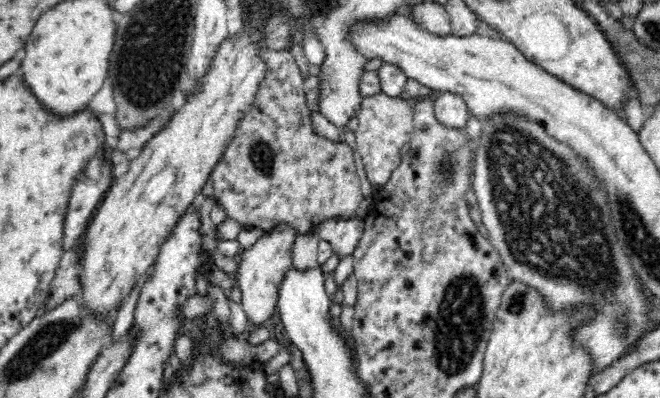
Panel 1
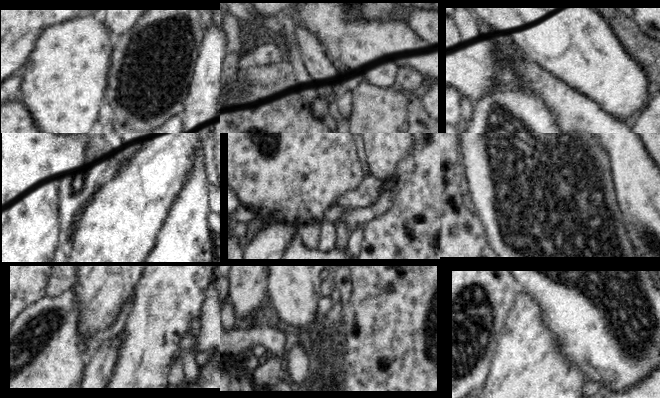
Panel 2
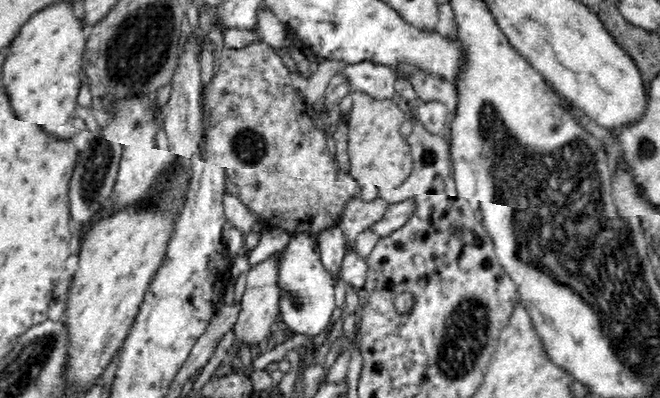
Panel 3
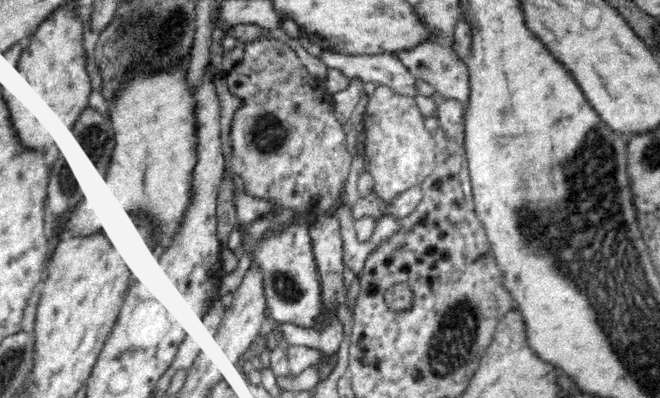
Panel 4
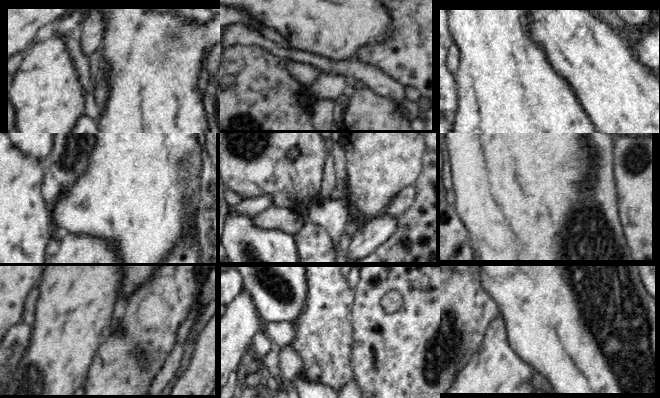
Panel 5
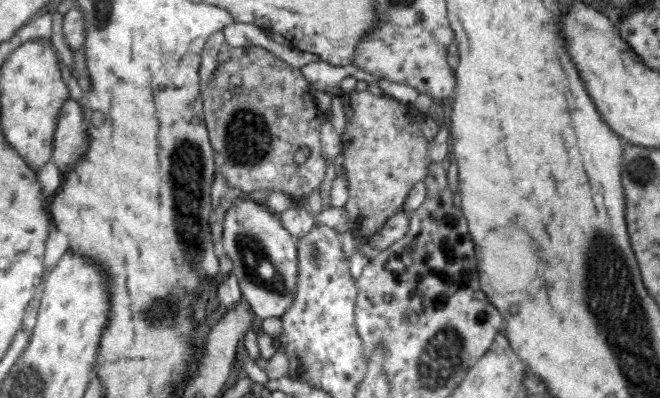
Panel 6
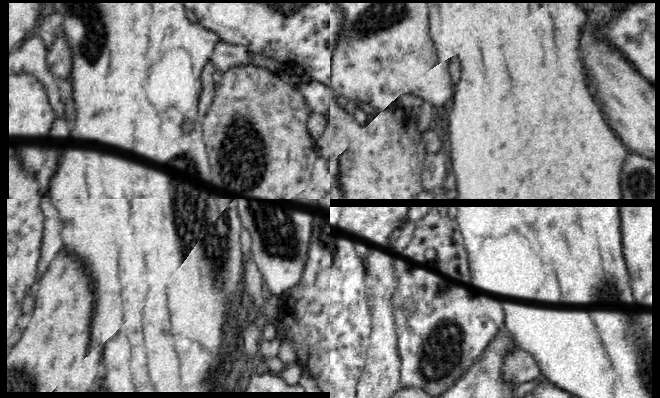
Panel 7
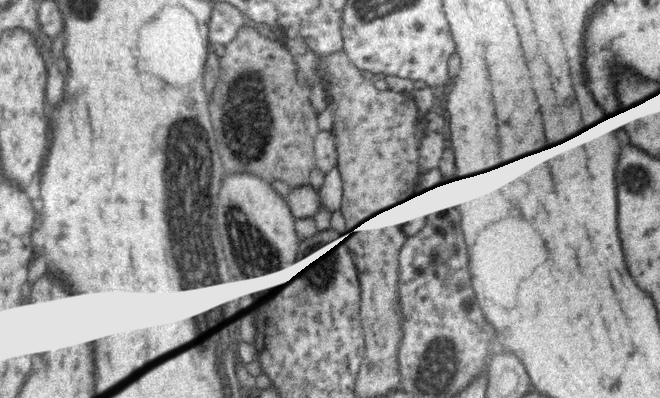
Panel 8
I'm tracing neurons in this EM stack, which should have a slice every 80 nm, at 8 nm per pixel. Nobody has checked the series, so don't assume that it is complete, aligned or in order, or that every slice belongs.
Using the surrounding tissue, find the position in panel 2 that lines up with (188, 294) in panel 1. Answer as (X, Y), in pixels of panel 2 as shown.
(195, 276)

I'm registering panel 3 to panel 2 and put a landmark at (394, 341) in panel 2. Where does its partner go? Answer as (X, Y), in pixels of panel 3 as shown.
(411, 355)

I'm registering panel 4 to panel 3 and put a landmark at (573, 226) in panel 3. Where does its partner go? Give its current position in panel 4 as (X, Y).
(568, 219)

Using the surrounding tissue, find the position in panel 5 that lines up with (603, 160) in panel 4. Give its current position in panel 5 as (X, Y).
(590, 157)

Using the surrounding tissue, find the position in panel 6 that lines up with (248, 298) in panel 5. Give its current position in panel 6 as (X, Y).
(248, 297)

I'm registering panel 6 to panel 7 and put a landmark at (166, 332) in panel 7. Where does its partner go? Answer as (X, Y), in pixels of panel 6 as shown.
(149, 354)

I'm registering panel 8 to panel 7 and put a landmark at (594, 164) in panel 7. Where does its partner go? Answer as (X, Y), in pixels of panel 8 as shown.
(591, 158)

